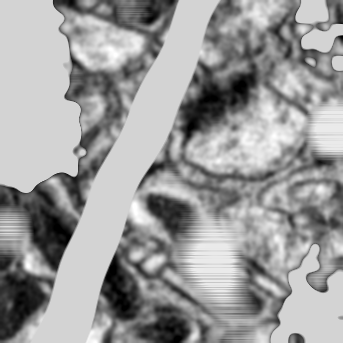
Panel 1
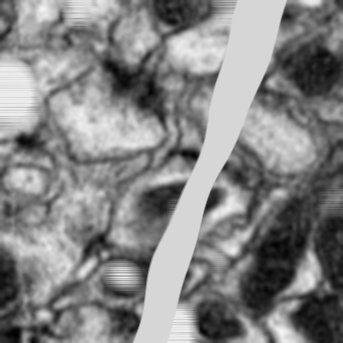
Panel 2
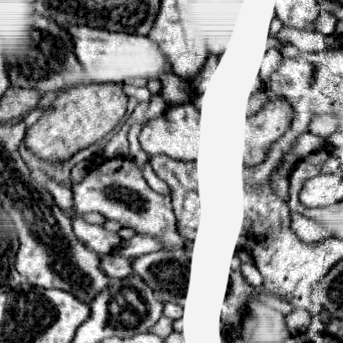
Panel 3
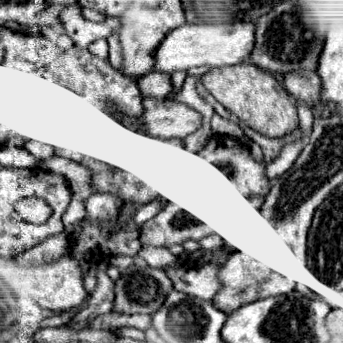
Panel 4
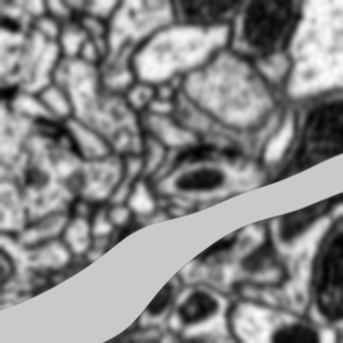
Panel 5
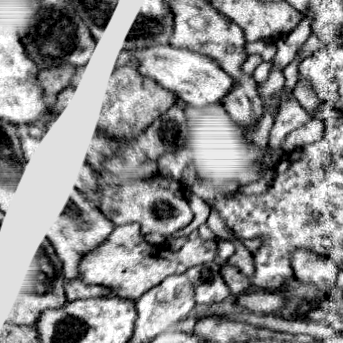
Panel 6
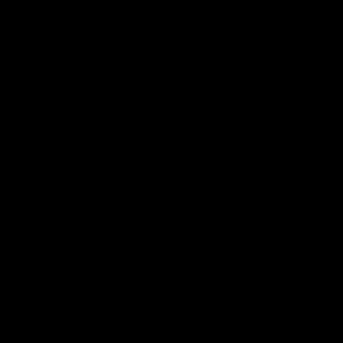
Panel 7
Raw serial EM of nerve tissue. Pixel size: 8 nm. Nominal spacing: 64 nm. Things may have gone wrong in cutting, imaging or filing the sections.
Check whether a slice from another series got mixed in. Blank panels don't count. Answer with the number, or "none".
none

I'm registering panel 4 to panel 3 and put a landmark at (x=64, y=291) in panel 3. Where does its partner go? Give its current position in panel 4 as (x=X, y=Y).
(x=254, y=304)

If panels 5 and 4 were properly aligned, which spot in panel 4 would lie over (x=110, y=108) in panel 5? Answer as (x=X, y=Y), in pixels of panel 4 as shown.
(x=122, y=105)

